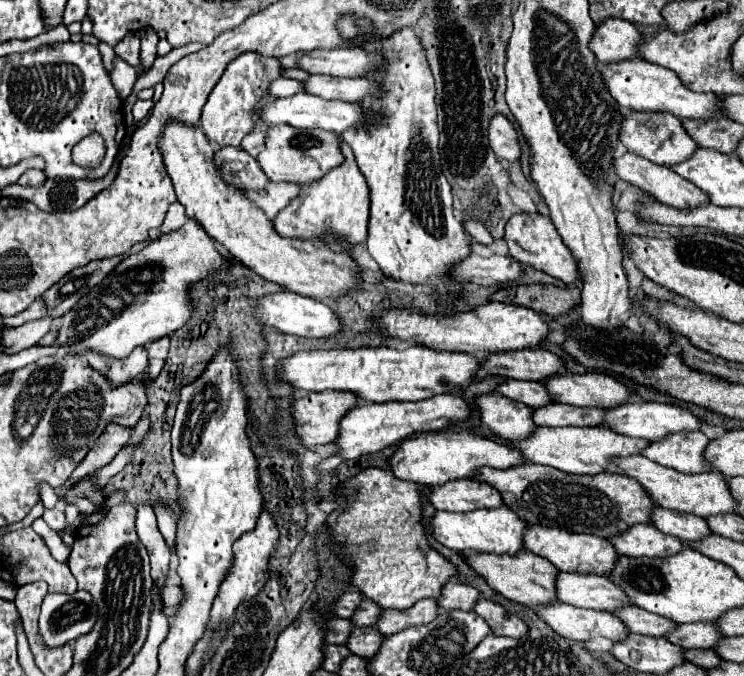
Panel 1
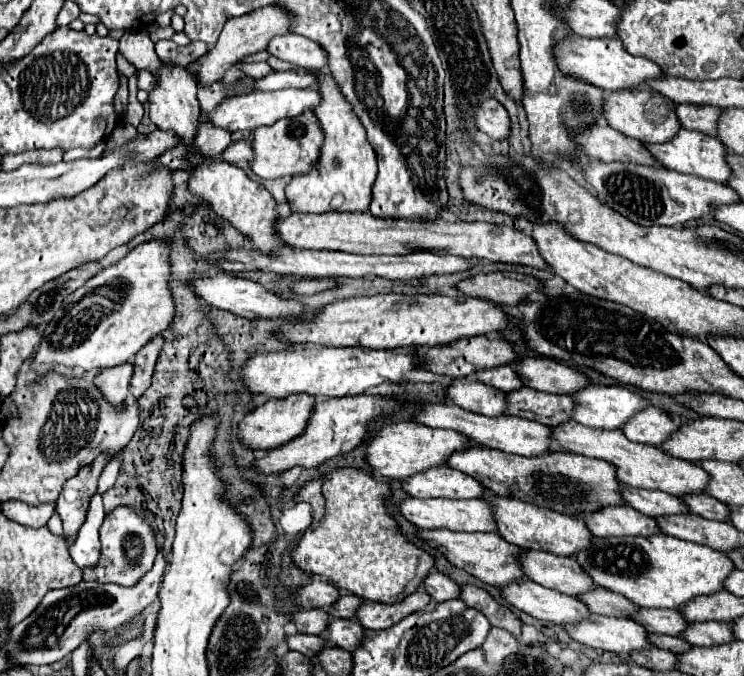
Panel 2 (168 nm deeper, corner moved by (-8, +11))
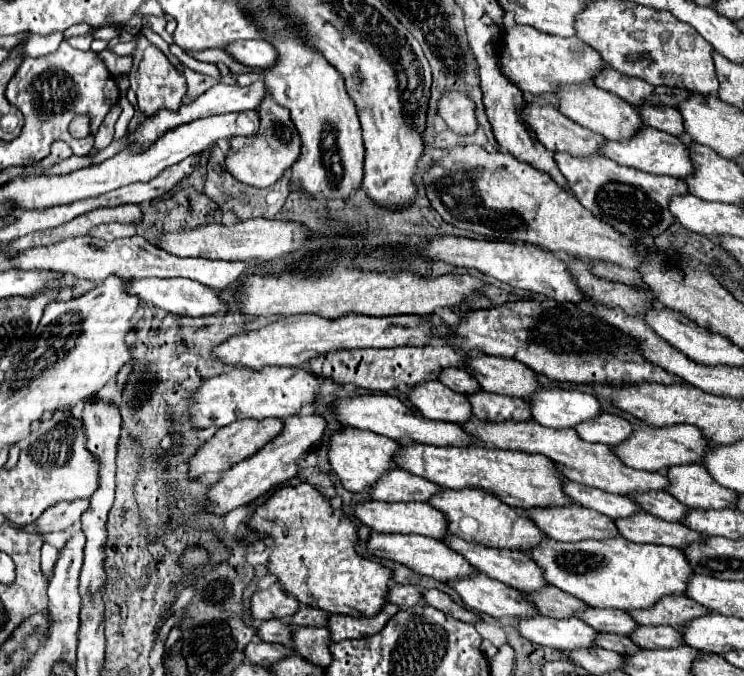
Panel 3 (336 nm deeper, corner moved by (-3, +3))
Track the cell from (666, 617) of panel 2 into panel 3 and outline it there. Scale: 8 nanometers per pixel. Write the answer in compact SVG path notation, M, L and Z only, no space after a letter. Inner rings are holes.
M587 609L583 613L577 613L579 619L583 619L585 623L589 623L591 627L603 631L603 633L617 633L617 635L631 635L639 625L637 621L627 615L627 613L619 613L619 611L611 611L611 609Z

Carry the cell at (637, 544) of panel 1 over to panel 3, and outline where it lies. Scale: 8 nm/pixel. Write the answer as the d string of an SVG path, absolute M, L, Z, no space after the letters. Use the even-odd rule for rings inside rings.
M553 507L525 511L551 539L581 541L581 539L611 539L619 537L615 519L587 507Z

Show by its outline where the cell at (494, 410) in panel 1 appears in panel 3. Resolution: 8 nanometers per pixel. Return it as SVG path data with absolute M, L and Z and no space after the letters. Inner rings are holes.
M429 381L427 385L417 385L407 393L411 403L429 419L467 423L473 417L471 403L467 395L449 389L439 381Z

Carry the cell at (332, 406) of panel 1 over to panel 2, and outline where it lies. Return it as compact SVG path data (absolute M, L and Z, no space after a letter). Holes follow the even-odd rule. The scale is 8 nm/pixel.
M292 395L286 399L268 399L264 405L252 409L240 423L238 423L238 441L252 449L252 451L266 451L278 445L288 443L296 437L296 433L304 433L308 423L308 415L314 409L316 399L308 395Z

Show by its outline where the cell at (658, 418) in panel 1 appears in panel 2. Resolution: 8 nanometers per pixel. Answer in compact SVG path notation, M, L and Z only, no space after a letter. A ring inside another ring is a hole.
M588 385L570 395L576 401L572 419L596 429L620 429L636 411L646 407L646 399L620 385Z

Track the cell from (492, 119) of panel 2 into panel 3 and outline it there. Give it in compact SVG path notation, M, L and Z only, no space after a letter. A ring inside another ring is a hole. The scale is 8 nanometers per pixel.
M443 93L439 99L439 117L459 135L473 135L479 129L475 103L465 93Z

